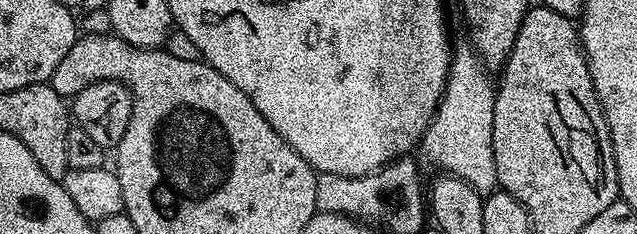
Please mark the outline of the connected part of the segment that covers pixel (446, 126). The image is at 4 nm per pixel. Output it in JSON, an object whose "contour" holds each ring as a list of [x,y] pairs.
{"contour":[[[462,44],[458,50],[456,47],[449,60],[445,91],[419,143],[419,151],[431,165],[471,184],[482,196],[498,189],[493,151],[493,113],[497,96],[494,79],[492,82],[489,77],[490,71],[472,46]]]}

